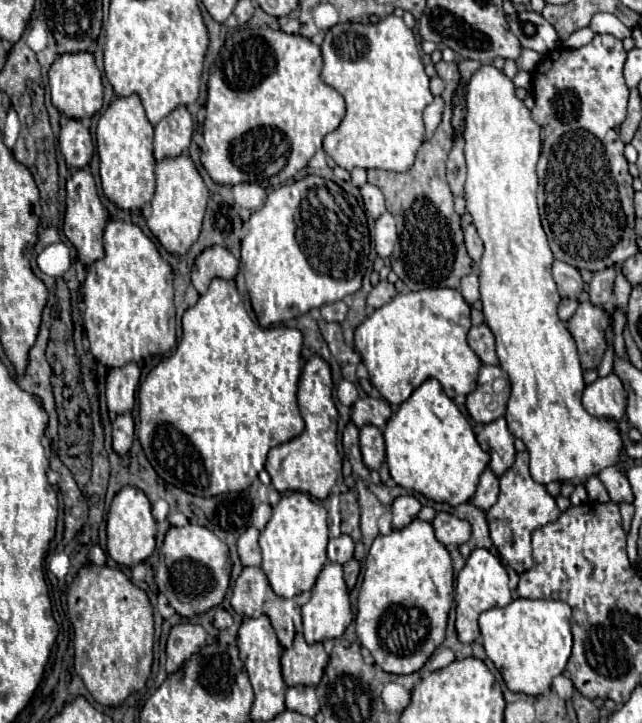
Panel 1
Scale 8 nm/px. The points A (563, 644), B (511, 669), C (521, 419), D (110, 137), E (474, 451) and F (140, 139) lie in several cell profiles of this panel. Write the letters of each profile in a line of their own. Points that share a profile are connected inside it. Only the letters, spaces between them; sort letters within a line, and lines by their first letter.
A B
C
D F
E

